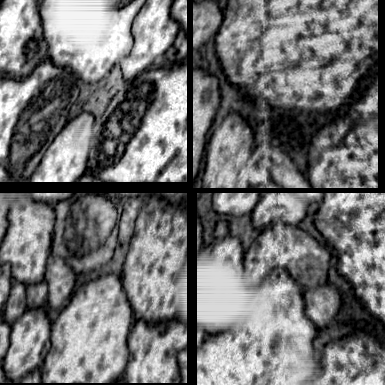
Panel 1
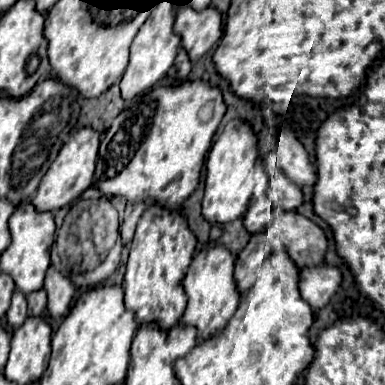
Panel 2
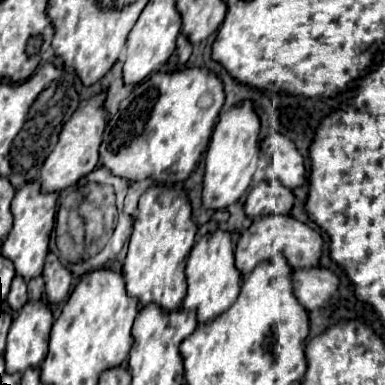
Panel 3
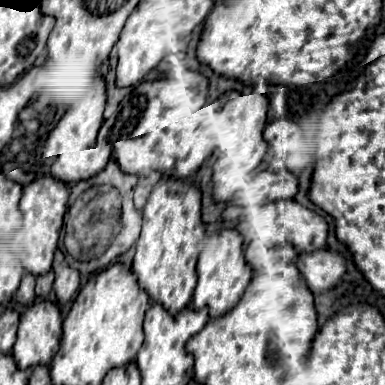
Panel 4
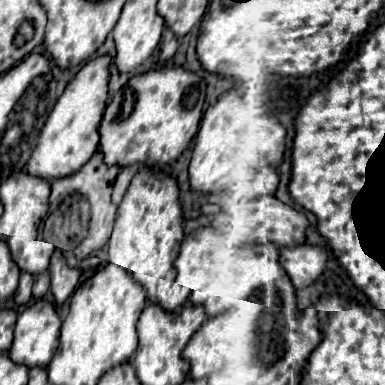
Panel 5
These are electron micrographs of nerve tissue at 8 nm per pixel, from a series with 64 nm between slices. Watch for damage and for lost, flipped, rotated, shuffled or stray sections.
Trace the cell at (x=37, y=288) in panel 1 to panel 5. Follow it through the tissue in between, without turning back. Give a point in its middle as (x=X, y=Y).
(x=43, y=284)

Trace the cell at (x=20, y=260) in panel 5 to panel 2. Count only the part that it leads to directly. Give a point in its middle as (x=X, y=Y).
(x=27, y=260)

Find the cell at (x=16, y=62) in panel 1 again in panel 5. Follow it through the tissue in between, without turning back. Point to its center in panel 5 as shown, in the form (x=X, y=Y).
(x=4, y=7)

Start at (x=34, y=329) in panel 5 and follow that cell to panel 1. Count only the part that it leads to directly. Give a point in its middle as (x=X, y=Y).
(x=32, y=333)

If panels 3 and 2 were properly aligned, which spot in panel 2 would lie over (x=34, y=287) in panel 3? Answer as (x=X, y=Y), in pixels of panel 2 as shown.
(x=31, y=298)

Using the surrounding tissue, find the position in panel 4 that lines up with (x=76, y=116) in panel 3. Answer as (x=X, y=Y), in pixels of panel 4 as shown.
(x=68, y=125)

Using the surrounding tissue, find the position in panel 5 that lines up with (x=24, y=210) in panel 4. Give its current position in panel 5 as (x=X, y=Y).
(x=2, y=211)

